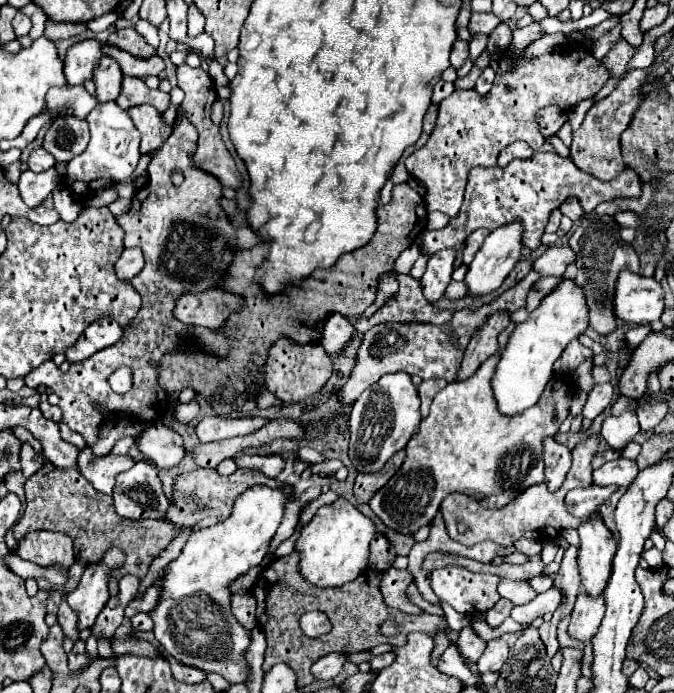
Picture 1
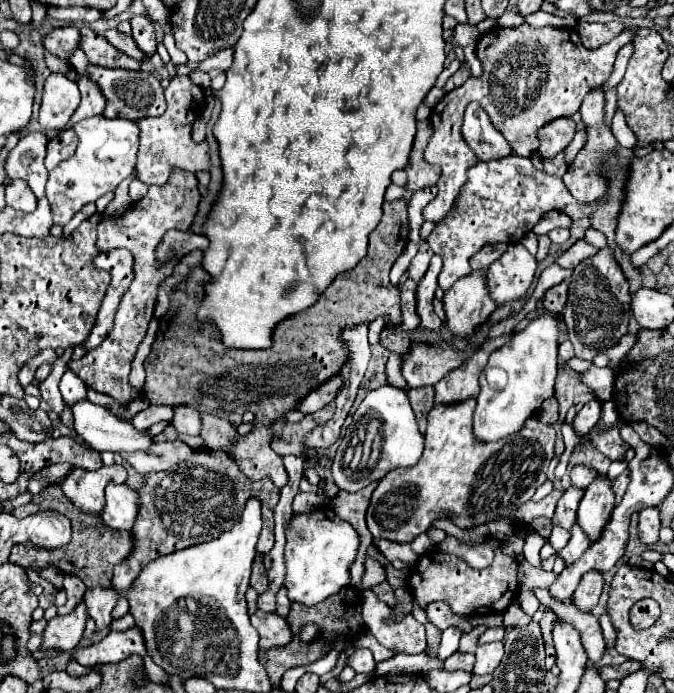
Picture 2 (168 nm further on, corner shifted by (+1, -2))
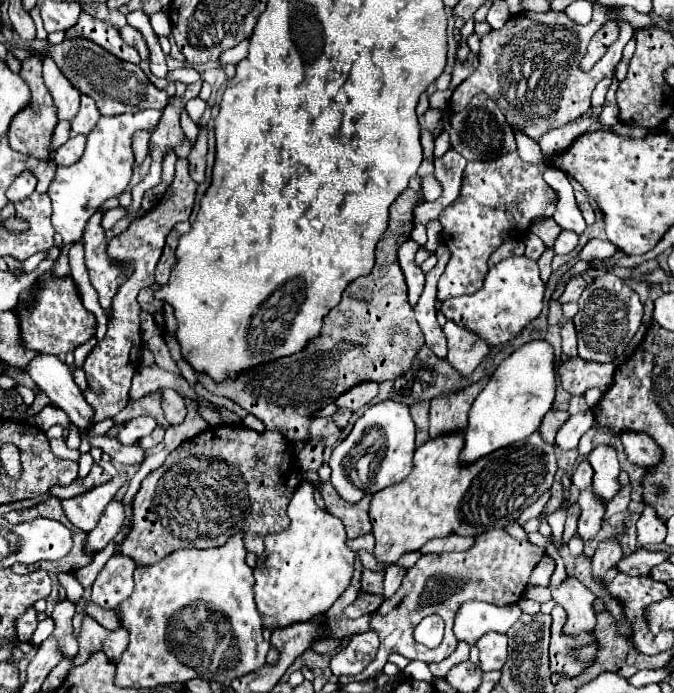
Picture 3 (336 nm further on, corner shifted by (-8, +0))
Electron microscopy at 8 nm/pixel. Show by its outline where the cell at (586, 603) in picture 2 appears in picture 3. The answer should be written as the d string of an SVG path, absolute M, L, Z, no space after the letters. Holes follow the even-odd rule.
M615 537L601 541L599 547L597 547L597 551L595 551L595 555L591 557L593 577L595 577L599 583L603 583L605 573L607 573L609 569L613 569L613 567L619 563L621 557L623 557L623 551L621 551L621 545L619 545L619 541L617 541Z

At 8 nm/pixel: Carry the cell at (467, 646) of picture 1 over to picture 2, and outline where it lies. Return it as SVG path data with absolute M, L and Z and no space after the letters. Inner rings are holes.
M454 653L444 661L444 669L446 671L466 671L472 673L472 665L474 665L474 655L472 653Z

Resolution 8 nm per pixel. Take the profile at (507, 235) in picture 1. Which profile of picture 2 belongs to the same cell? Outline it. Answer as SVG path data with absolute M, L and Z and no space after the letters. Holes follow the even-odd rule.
M474 271L446 291L444 327L452 335L468 339L474 335L476 327L488 321L494 309L496 303L486 295L486 271Z

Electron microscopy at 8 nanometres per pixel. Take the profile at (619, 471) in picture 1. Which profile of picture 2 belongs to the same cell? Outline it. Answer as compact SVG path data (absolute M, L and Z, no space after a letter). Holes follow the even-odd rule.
M578 463L578 465L574 465L574 469L572 469L572 473L570 473L570 479L572 479L572 485L574 485L574 487L586 489L586 487L596 479L596 475L598 475L598 473L596 473L594 469Z

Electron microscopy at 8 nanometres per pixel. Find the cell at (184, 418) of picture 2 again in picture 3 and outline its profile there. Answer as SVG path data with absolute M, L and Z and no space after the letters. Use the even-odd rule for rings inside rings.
M163 389L163 411L165 411L165 419L169 421L169 425L183 423L185 415L187 415L183 397L179 393L175 393L173 389Z

